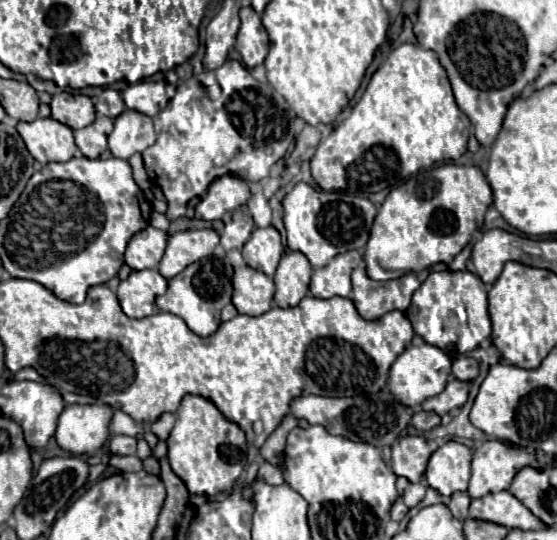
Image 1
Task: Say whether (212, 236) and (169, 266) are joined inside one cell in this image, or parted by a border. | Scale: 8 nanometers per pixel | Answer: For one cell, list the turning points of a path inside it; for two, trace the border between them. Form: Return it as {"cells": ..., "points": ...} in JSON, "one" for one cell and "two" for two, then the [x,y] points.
{"cells":"one","points":[[188,258],[173,261]]}

